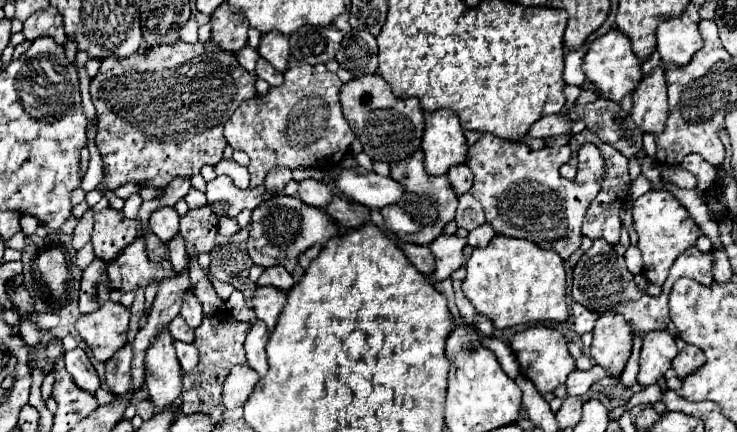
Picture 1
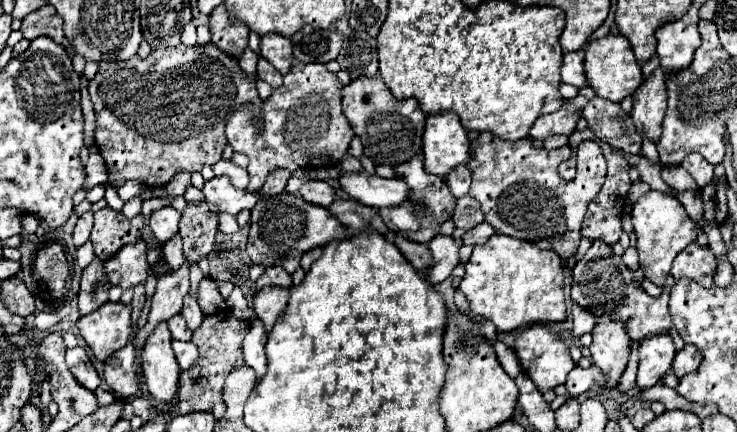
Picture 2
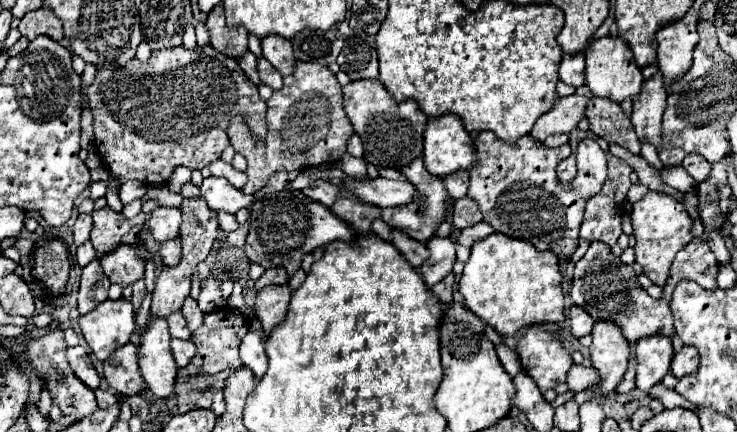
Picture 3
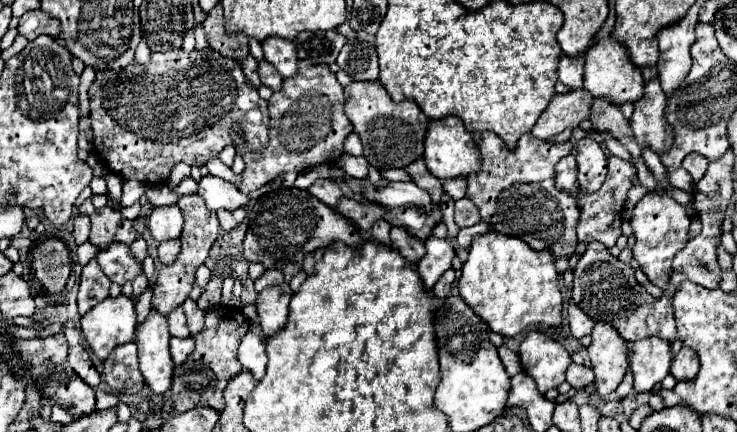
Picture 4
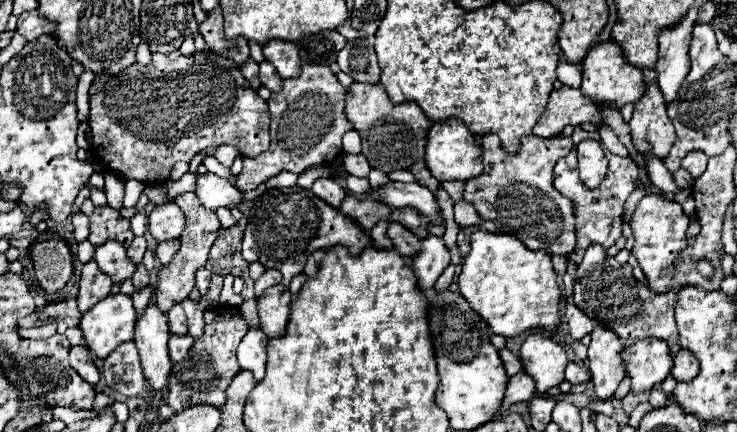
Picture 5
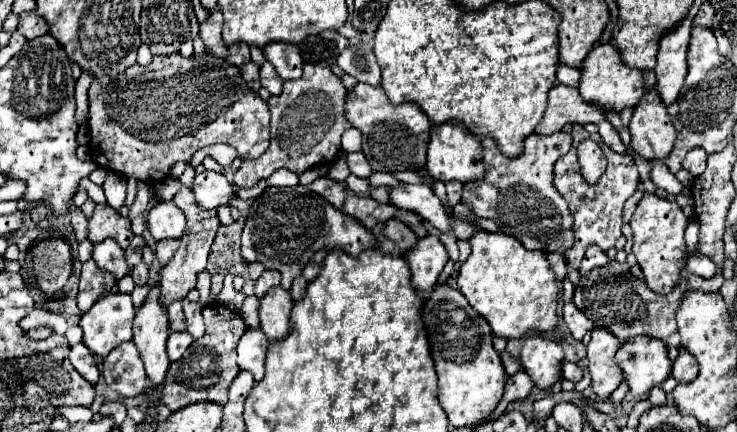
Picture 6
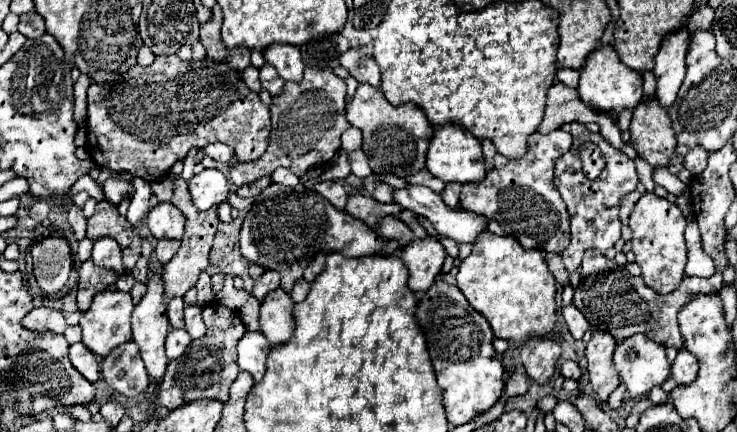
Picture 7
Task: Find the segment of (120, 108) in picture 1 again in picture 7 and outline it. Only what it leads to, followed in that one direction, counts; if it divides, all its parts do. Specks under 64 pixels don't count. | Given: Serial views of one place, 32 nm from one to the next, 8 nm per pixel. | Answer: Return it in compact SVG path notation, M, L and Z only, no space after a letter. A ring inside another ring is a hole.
M156 56L150 66L138 66L128 70L124 80L116 84L96 84L88 88L88 152L98 166L110 168L112 172L128 172L132 178L146 182L158 182L168 176L174 162L184 160L190 148L204 148L212 142L224 142L234 148L240 162L256 160L268 148L270 136L270 110L262 104L256 92L248 90L238 70L226 62L212 58L202 60L180 60L172 56Z

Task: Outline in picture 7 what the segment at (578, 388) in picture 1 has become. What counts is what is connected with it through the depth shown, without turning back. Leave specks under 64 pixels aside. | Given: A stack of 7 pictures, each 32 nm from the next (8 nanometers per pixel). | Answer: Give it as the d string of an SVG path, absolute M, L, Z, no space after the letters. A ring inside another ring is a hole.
M566 360L566 362L560 364L560 374L564 378L570 378L570 380L580 380L580 366L576 362Z

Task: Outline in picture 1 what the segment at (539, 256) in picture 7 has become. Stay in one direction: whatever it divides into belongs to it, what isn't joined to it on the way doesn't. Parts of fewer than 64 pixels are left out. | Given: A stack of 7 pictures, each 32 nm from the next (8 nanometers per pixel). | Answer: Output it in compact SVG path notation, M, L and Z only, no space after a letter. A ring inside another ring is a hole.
M494 236L486 248L474 248L466 262L462 292L478 314L486 314L496 328L510 328L526 322L568 320L566 268L564 260L528 240Z

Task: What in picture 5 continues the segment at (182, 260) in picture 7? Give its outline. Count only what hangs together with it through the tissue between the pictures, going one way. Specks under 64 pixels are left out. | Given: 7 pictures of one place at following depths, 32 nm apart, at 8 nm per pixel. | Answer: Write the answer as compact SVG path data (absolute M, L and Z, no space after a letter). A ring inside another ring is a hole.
M194 192L180 194L180 196L176 196L174 202L180 206L180 210L182 210L184 216L186 216L186 228L184 228L184 232L182 232L182 236L180 236L182 246L180 246L178 254L174 256L174 260L172 260L170 264L162 266L160 272L158 272L158 284L156 284L156 290L154 290L154 304L156 304L162 312L168 312L168 308L172 308L172 304L178 304L178 302L182 302L182 300L188 298L190 290L192 290L194 284L196 284L194 274L196 274L198 268L202 268L202 266L206 264L208 250L210 250L210 246L212 246L212 242L216 240L216 234L218 234L218 230L220 230L220 222L218 222L218 218L216 218L216 212L204 208Z

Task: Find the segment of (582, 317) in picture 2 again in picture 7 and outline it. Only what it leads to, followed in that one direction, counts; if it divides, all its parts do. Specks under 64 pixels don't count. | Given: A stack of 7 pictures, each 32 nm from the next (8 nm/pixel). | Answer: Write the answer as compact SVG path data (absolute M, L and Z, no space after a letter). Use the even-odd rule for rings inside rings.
M574 304L564 306L564 308L562 308L562 316L564 316L566 324L568 324L568 330L572 332L572 336L574 336L576 340L582 340L584 332L590 330L590 322L584 318L584 314L578 312L578 308L576 308Z

